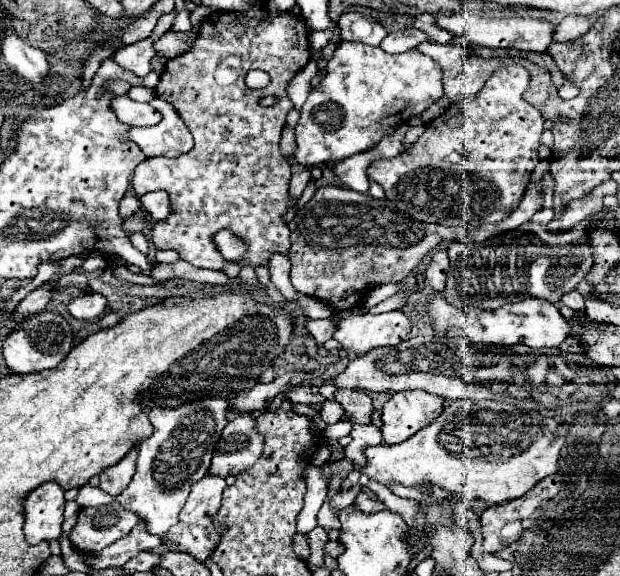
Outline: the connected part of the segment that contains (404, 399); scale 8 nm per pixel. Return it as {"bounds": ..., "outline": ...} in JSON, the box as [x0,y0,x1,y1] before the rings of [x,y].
{"bounds":[382,390,442,444],"outline":[[[424,390],[392,394],[382,410],[384,444],[400,444],[442,412],[442,398]]]}

